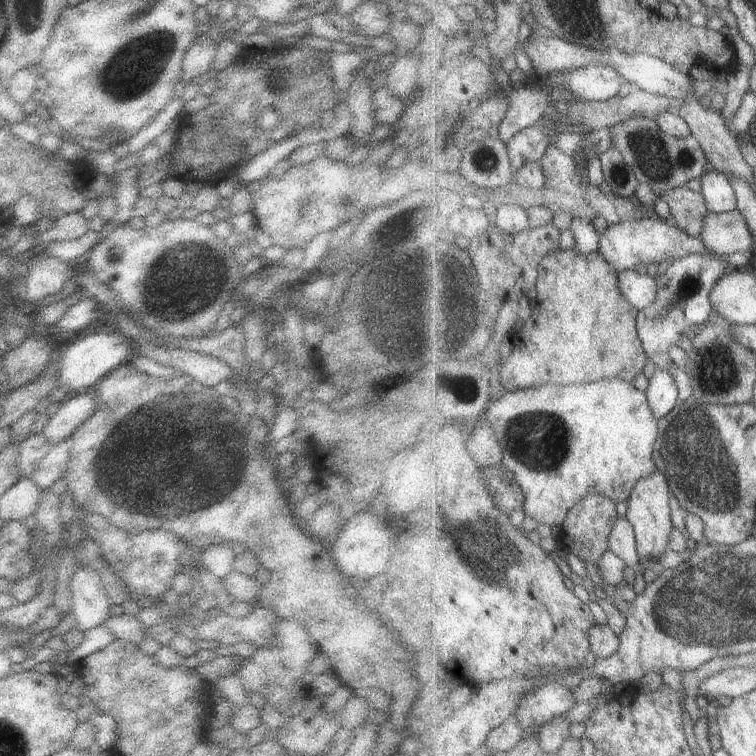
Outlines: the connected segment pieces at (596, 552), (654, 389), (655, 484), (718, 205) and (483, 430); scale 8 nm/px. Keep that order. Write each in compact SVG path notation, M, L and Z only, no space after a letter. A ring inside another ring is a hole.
M590 494L582 498L577 505L567 515L565 522L562 524L561 529L563 532L560 534L558 542L560 546L566 552L572 552L581 561L584 562L587 568L587 574L591 582L596 588L602 588L606 591L616 591L616 587L608 585L604 582L604 578L600 569L600 559L607 551L610 550L610 534L614 530L615 523L618 521L619 514L617 514L617 501L614 501L611 497L598 494Z
M656 368L645 392L650 407L659 420L665 418L680 402L677 382L669 371Z
M659 469L635 484L628 500L625 516L631 521L635 529L636 545L641 562L647 563L651 568L658 568L659 556L669 549L670 534L674 531L669 502L671 502L671 490L667 484L667 477ZM650 558L653 563L651 563Z
M711 169L701 180L702 193L711 211L723 213L739 208L737 192L725 173Z
M485 418L477 424L477 428L473 430L473 434L469 438L469 444L466 445L470 455L481 468L501 465L503 462L504 456L501 444L495 436L495 430L487 424Z

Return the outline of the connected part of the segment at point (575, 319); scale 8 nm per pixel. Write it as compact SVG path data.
M571 249L550 252L538 266L537 296L532 301L531 316L521 328L513 326L509 342L515 344L511 358L501 364L501 380L507 390L531 388L541 380L567 384L597 382L601 379L635 380L648 360L638 333L639 309L620 291L618 269L599 252L580 253Z

